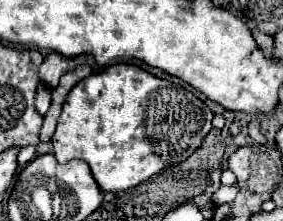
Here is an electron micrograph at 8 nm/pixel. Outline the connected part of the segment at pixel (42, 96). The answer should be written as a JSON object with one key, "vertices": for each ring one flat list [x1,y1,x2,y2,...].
{"vertices":[[39,84,37,96,35,96,35,108,41,116,49,110,49,102,51,102,51,88,45,86,45,84]]}

